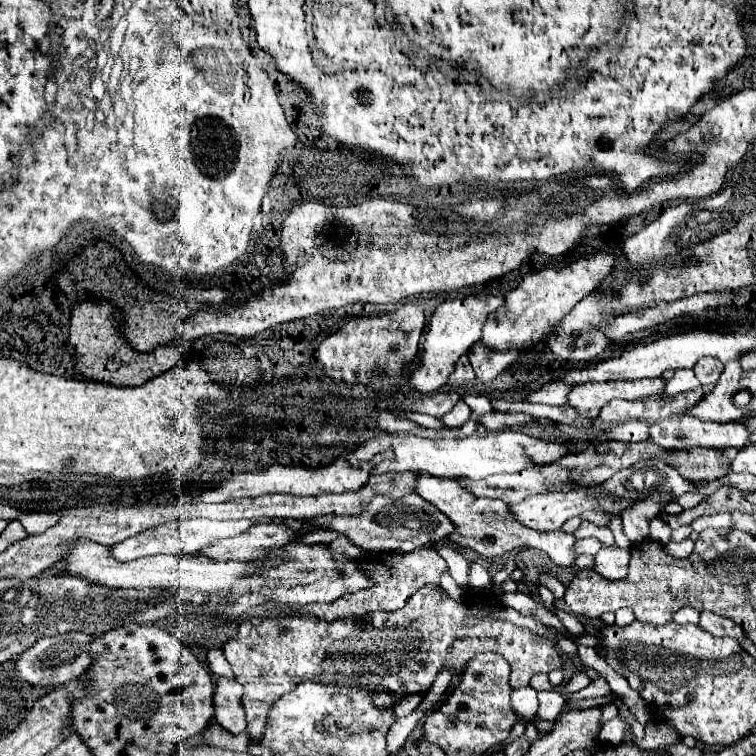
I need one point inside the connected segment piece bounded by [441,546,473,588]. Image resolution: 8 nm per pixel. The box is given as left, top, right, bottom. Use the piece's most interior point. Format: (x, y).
(457, 563)

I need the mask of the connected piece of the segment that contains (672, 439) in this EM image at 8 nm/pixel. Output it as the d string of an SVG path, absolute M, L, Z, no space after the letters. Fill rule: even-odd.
M673 416L667 420L659 420L651 426L651 440L663 448L691 448L691 446L709 446L709 448L747 448L751 446L751 432L745 428L743 420L737 422L727 422L727 424L719 424L719 422L705 422L705 420L697 420L691 416Z

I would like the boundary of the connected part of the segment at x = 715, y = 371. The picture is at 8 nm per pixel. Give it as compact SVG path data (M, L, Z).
M715 357L700 358L695 365L695 376L699 378L703 388L713 388L717 384L724 369L724 364Z

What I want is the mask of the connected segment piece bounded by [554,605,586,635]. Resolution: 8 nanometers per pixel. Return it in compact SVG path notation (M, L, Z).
M554 605L555 613L567 630L573 635L583 635L586 634L584 626L580 623L577 617L574 615L559 609Z

